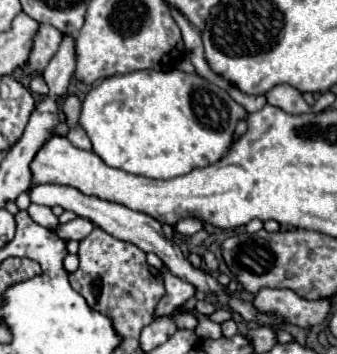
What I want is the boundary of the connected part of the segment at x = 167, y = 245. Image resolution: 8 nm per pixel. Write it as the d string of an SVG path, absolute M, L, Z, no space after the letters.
M40 184L40 186L30 188L30 200L32 200L34 204L44 204L44 206L50 206L50 208L58 204L58 206L62 206L64 210L72 210L72 212L76 212L80 218L90 220L92 224L96 224L98 228L102 228L102 230L108 232L110 236L114 236L114 238L118 238L118 240L124 240L124 242L130 242L130 244L138 246L138 248L144 250L144 252L154 252L174 276L178 276L178 278L182 278L182 280L190 280L190 284L194 284L194 286L196 286L198 290L202 290L202 292L216 294L216 298L218 298L220 304L228 304L232 310L236 310L238 314L242 314L242 318L246 318L246 320L254 320L254 322L260 322L260 324L282 324L282 322L284 322L284 320L278 318L278 316L264 316L264 314L260 314L250 302L242 302L242 300L236 300L236 298L226 296L226 294L222 292L220 284L218 284L208 272L194 268L194 266L182 256L182 250L180 250L172 240L168 240L168 238L164 236L162 224L160 224L158 220L154 220L152 216L146 216L146 214L142 214L142 212L134 212L134 210L122 206L122 204L116 204L116 202L100 200L100 198L96 198L96 196L84 196L84 194L78 192L76 188L56 186L56 184Z

